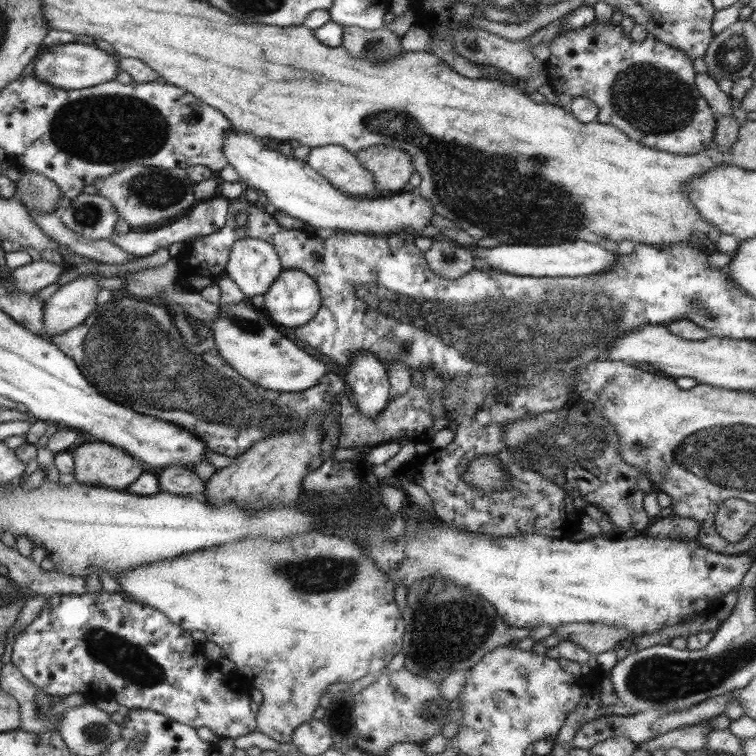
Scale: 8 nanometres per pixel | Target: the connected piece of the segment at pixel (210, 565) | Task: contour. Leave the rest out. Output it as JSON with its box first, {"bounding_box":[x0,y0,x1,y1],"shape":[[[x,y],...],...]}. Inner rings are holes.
{"bounding_box":[115,532,405,744],"shape":[[[311,532],[311,534],[301,534],[295,538],[281,540],[279,544],[271,544],[271,542],[265,542],[263,538],[249,538],[247,536],[245,540],[239,540],[233,544],[223,544],[217,548],[205,548],[201,552],[191,552],[185,556],[177,556],[173,560],[149,562],[149,564],[143,564],[139,568],[133,568],[133,570],[119,574],[119,578],[115,578],[115,580],[121,586],[123,594],[129,596],[131,600],[161,610],[173,624],[181,626],[183,630],[191,632],[193,636],[205,634],[207,636],[205,642],[217,644],[221,648],[223,656],[235,664],[235,674],[243,676],[245,682],[249,682],[249,686],[253,690],[259,690],[263,694],[263,702],[261,702],[259,712],[257,712],[257,732],[269,736],[275,742],[289,744],[293,740],[293,732],[301,724],[309,724],[313,720],[313,712],[319,706],[319,698],[325,694],[325,688],[329,684],[333,684],[333,682],[351,682],[353,684],[355,680],[359,680],[361,676],[367,676],[367,674],[377,676],[381,670],[385,670],[389,660],[397,652],[401,652],[401,646],[403,646],[405,624],[403,624],[403,618],[399,616],[397,604],[391,596],[393,584],[391,584],[391,580],[387,580],[389,576],[385,576],[385,572],[379,572],[377,566],[373,564],[373,560],[369,560],[369,556],[365,556],[363,550],[359,546],[355,546],[353,542],[355,540],[351,540],[351,536],[345,536],[341,532],[339,534],[337,532],[335,534]]]}

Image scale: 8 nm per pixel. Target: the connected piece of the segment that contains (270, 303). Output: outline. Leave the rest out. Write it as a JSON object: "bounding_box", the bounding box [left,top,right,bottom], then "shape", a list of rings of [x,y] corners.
{"bounding_box":[263,270,321,328],"shape":[[[283,270],[277,282],[263,294],[263,312],[275,324],[285,328],[301,328],[313,320],[321,306],[317,282],[297,270]]]}

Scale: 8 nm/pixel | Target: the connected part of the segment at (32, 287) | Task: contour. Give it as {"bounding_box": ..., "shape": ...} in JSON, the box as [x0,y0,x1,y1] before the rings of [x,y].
{"bounding_box":[9,260,65,294],"shape":[[[33,260],[31,264],[15,268],[11,272],[9,280],[17,292],[35,292],[37,294],[41,288],[55,284],[63,272],[65,272],[65,266],[61,266],[61,264]]]}

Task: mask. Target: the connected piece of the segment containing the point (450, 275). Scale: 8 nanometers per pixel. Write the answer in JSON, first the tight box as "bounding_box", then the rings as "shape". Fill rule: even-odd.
{"bounding_box":[423,238,475,280],"shape":[[[435,238],[423,254],[423,260],[433,274],[447,280],[457,280],[475,268],[475,260],[467,246],[449,238]]]}

